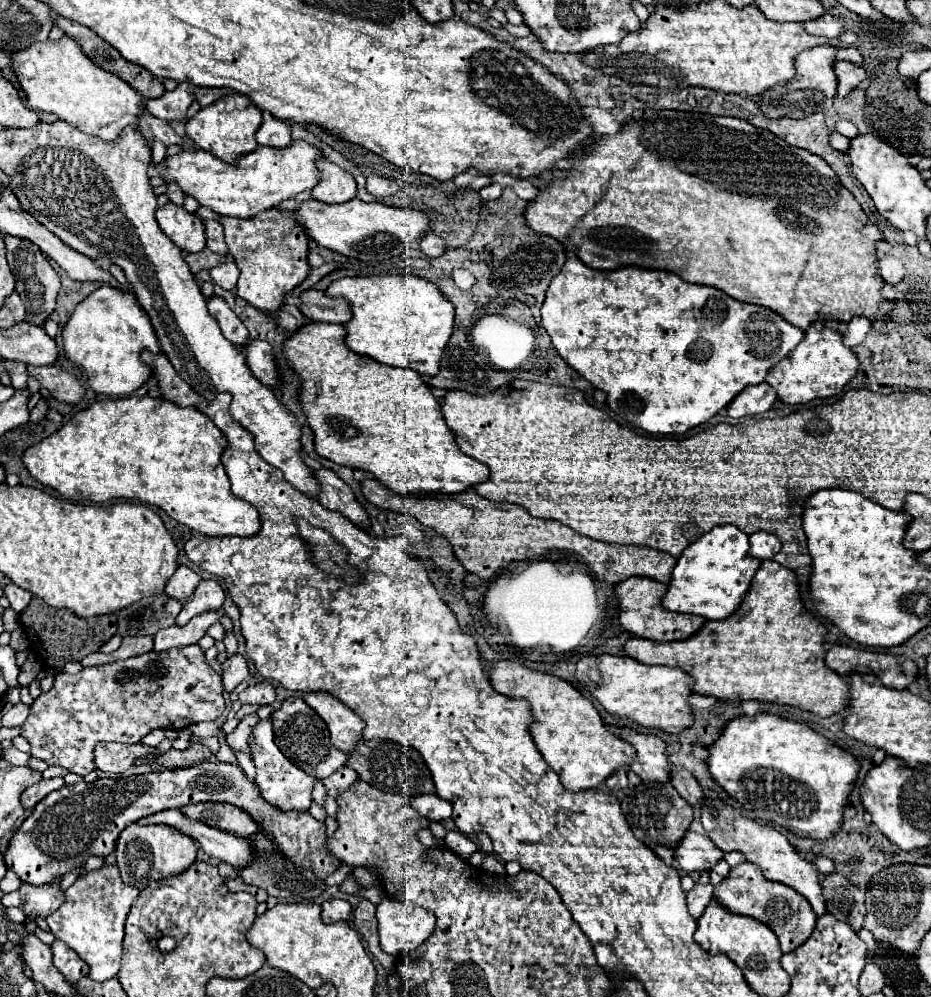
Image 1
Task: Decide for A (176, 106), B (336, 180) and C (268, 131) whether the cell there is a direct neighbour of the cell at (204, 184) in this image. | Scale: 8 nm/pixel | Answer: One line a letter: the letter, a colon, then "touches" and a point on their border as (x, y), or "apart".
A: apart
B: touches (318, 171)
C: touches (274, 146)

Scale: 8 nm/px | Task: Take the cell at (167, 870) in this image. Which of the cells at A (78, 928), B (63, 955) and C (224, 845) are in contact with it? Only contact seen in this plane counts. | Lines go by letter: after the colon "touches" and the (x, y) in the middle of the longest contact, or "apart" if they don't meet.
A: touches (125, 882)
B: apart
C: touches (173, 827)

